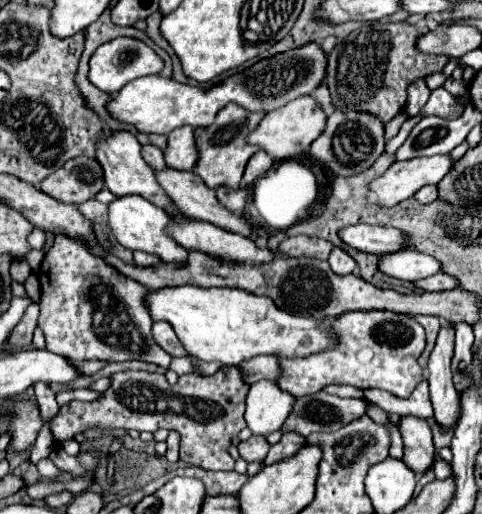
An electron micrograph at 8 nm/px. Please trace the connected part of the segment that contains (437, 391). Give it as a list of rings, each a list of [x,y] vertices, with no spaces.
[[[442,327],[438,333],[436,347],[428,359],[430,401],[434,407],[434,421],[440,425],[442,433],[450,431],[460,417],[460,395],[454,389],[450,373],[452,341],[454,341],[454,331]]]

